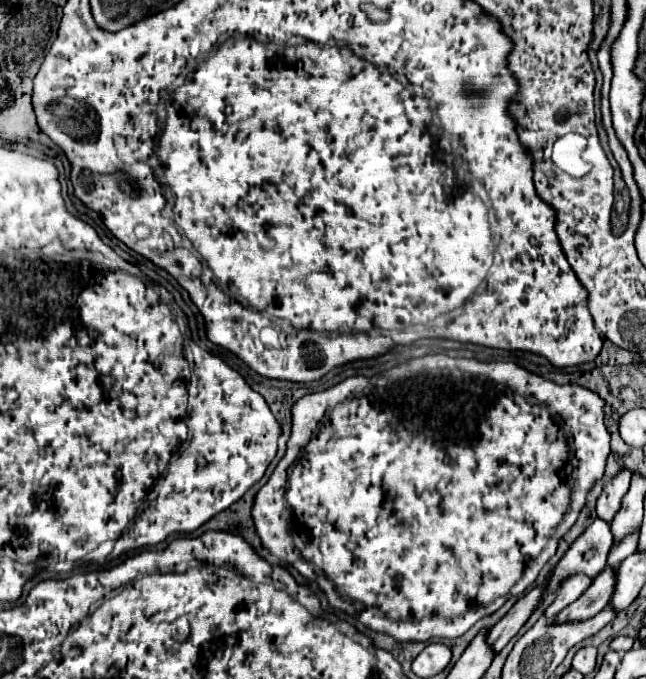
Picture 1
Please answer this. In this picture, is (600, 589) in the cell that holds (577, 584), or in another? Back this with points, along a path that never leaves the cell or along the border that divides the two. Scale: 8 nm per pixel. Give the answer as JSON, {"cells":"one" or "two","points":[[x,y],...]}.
{"cells":"two","points":[[564,609],[564,607],[568,607],[570,603],[575,603],[576,599],[579,599],[588,590],[588,587],[590,587],[593,580]]}

